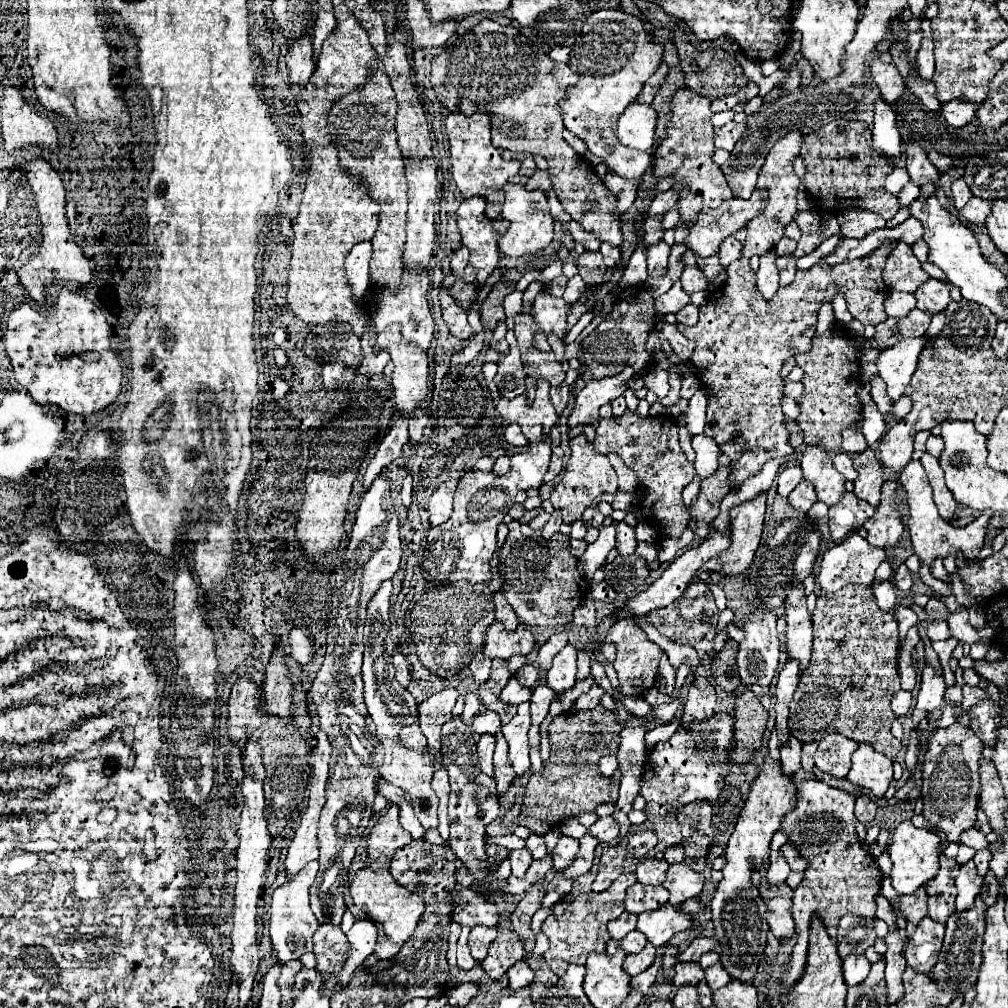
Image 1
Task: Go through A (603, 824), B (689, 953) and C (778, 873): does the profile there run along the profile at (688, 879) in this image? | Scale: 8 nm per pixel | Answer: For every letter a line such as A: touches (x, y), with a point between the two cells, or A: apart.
A: apart
B: apart
C: apart

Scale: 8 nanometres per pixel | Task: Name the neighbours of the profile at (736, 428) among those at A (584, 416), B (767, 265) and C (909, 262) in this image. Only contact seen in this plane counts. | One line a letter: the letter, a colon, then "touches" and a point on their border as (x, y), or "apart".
A: apart
B: touches (761, 293)
C: touches (883, 269)

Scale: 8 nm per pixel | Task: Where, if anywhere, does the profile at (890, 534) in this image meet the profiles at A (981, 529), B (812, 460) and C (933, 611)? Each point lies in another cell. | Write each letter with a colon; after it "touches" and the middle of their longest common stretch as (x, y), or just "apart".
A: touches (901, 491)
B: apart
C: apart

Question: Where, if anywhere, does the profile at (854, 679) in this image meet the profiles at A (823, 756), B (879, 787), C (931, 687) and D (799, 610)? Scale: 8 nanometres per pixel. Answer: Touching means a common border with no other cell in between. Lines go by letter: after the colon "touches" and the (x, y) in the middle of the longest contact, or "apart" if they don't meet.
A: touches (842, 735)
B: touches (876, 750)
C: apart
D: touches (811, 643)

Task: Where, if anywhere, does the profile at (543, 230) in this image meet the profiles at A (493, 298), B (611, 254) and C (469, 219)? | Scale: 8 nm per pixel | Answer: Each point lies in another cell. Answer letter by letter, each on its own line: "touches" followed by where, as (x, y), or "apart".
A: apart
B: apart
C: touches (502, 234)

